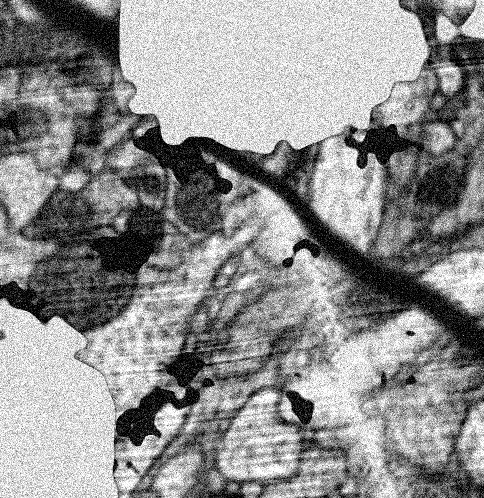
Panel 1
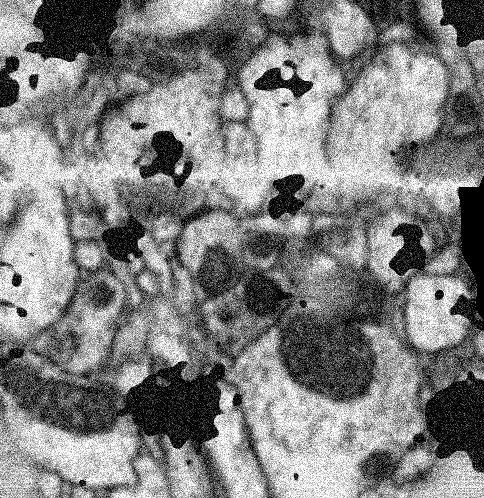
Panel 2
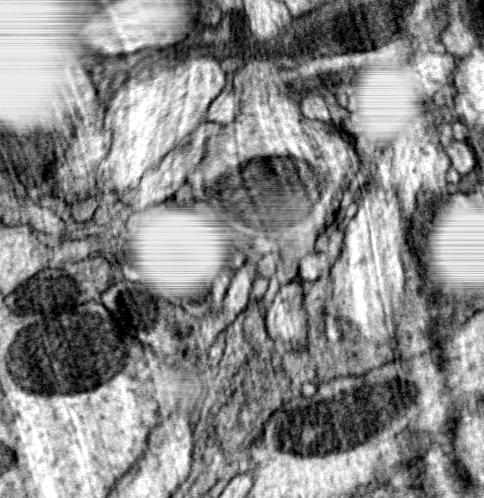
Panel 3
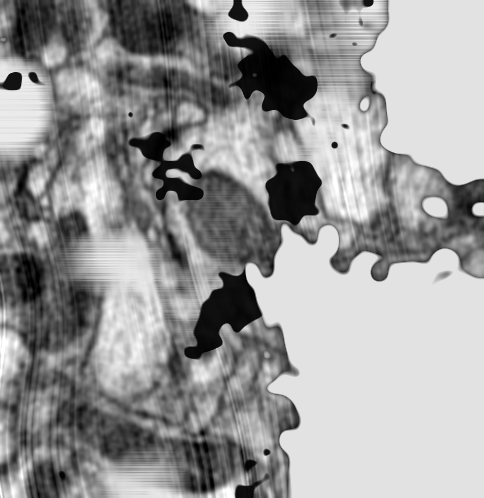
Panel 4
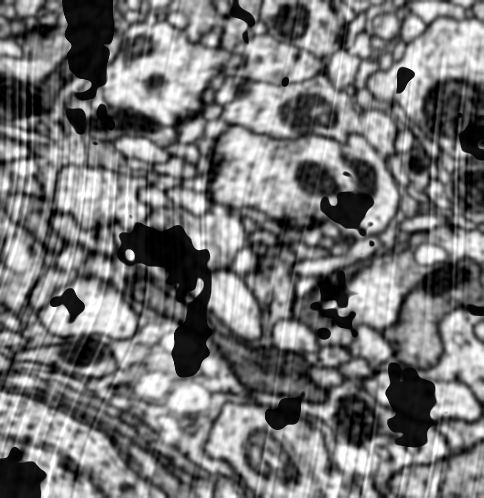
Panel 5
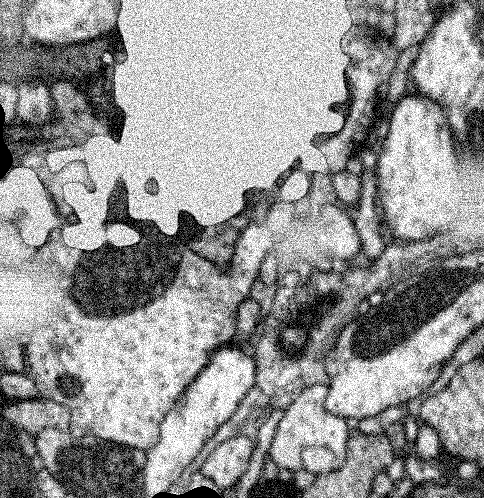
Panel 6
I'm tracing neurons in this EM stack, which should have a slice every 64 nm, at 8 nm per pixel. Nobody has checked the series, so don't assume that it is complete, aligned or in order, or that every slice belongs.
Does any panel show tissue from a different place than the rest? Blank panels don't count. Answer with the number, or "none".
5

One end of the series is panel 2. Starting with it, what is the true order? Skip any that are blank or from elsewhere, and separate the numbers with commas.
2, 4, 3, 6, 1

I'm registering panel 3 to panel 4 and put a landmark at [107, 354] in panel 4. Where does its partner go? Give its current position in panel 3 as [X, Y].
[388, 319]

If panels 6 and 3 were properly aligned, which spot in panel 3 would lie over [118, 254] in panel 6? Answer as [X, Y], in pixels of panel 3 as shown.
[55, 336]

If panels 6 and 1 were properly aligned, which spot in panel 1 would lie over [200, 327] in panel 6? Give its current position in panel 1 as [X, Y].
[154, 345]

